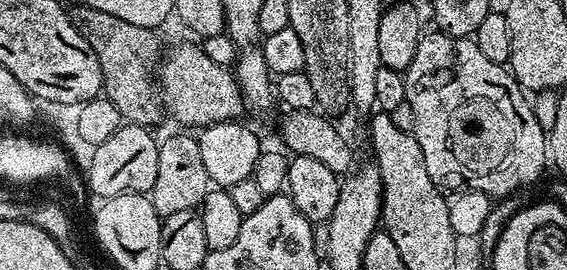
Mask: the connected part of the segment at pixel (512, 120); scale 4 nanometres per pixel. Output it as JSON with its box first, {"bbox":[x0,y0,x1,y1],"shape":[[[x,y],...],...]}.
{"bbox":[403,32,550,200],"shape":[[[439,32],[425,33],[420,39],[418,48],[414,52],[414,60],[410,60],[407,70],[403,71],[404,83],[406,84],[406,102],[410,104],[410,109],[414,111],[414,128],[412,133],[418,140],[418,148],[422,148],[424,159],[426,160],[426,172],[436,182],[437,186],[447,188],[447,186],[460,186],[469,191],[476,190],[484,193],[492,200],[503,200],[515,195],[515,190],[520,190],[523,186],[532,186],[540,178],[540,173],[544,170],[544,165],[549,165],[550,151],[546,137],[546,126],[536,119],[536,114],[532,111],[532,106],[528,103],[529,95],[525,93],[520,85],[516,83],[516,77],[512,75],[511,69],[505,68],[501,63],[489,60],[478,48],[478,44],[472,38],[452,38],[449,34]]]}

